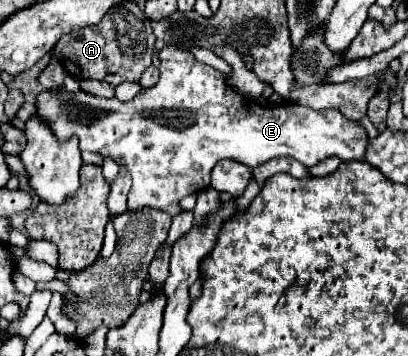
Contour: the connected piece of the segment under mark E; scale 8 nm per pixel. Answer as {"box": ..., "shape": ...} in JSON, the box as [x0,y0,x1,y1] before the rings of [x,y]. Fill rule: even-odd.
{"box":[35,46,367,216],"shape":[[[165,46],[159,52],[161,58],[161,78],[155,86],[141,90],[133,100],[121,102],[119,98],[99,98],[83,90],[47,90],[37,96],[35,116],[47,122],[55,138],[69,140],[71,136],[79,138],[79,150],[97,152],[103,158],[111,158],[119,168],[127,170],[133,184],[129,190],[127,206],[137,210],[143,206],[159,208],[171,216],[179,214],[179,200],[205,190],[211,182],[211,170],[219,160],[233,158],[251,168],[257,168],[273,158],[289,156],[299,160],[303,166],[311,168],[317,162],[337,156],[343,162],[361,160],[367,146],[367,134],[357,124],[347,120],[339,110],[311,110],[293,102],[283,102],[279,106],[261,106],[251,98],[237,94],[227,86],[227,76],[215,68],[201,64],[187,48]]]}

